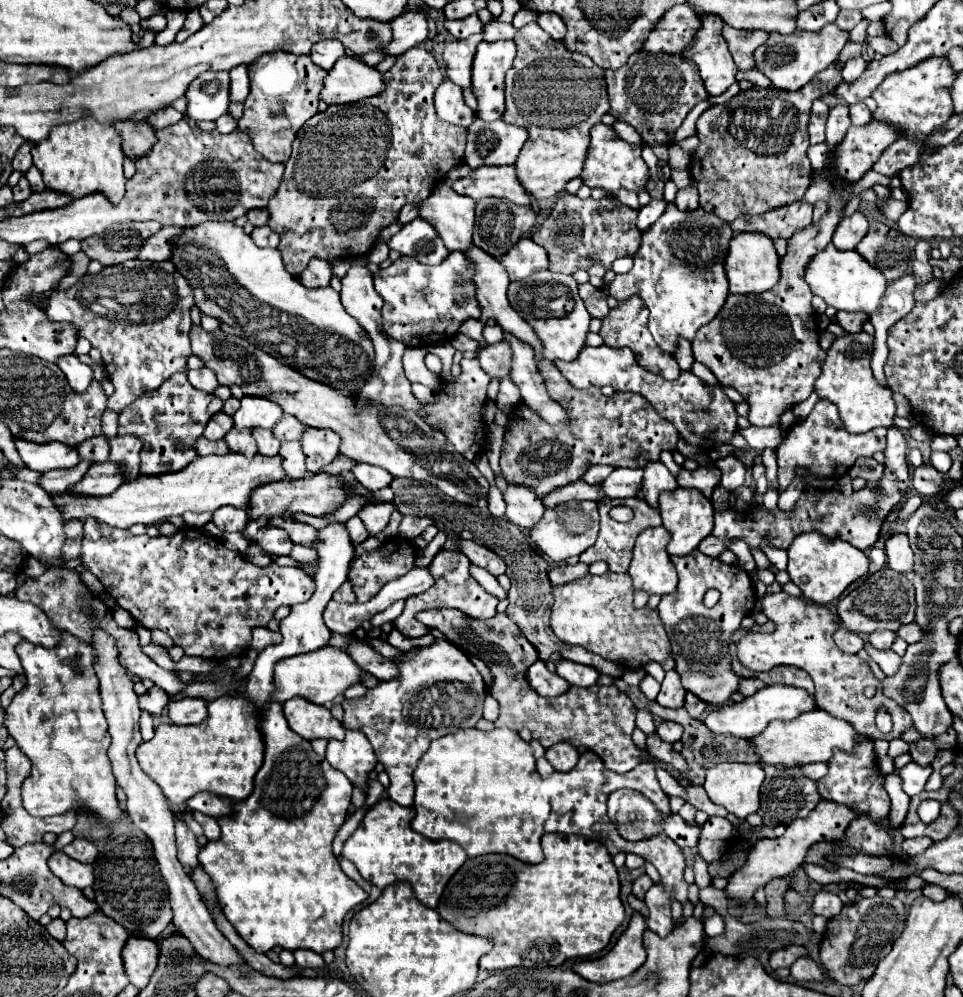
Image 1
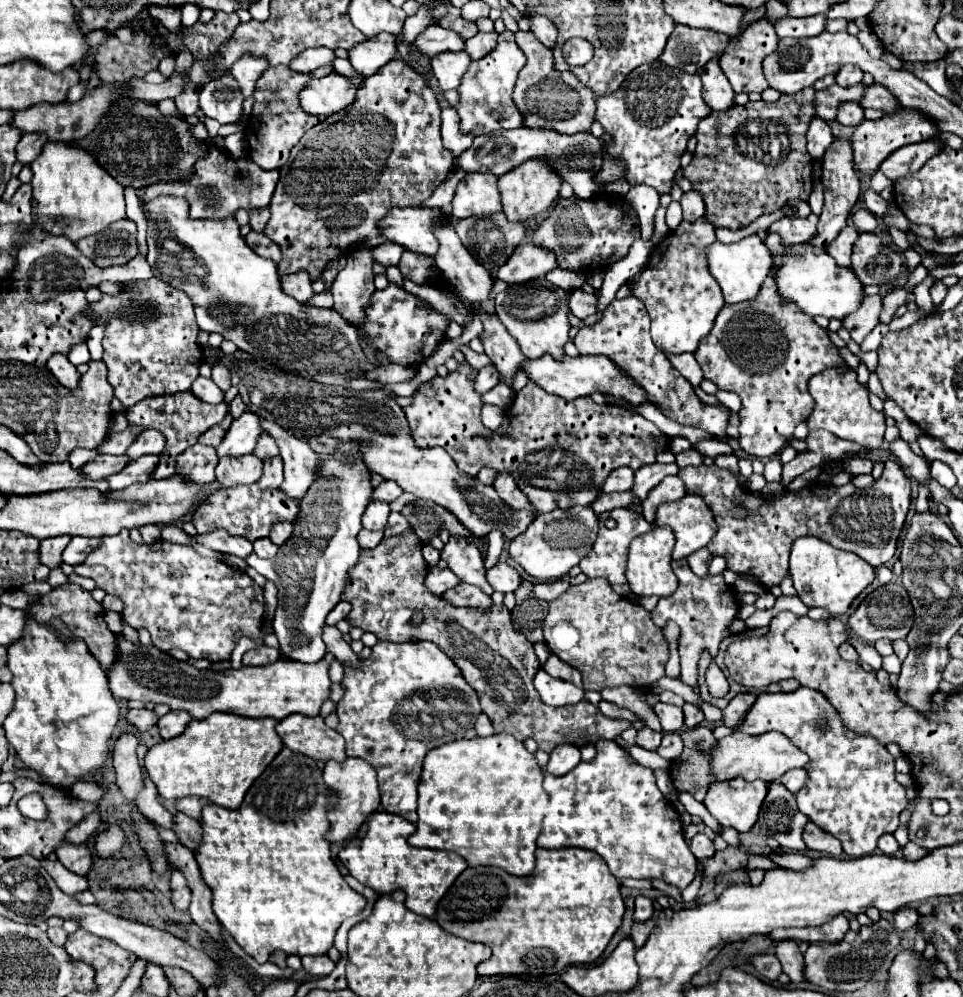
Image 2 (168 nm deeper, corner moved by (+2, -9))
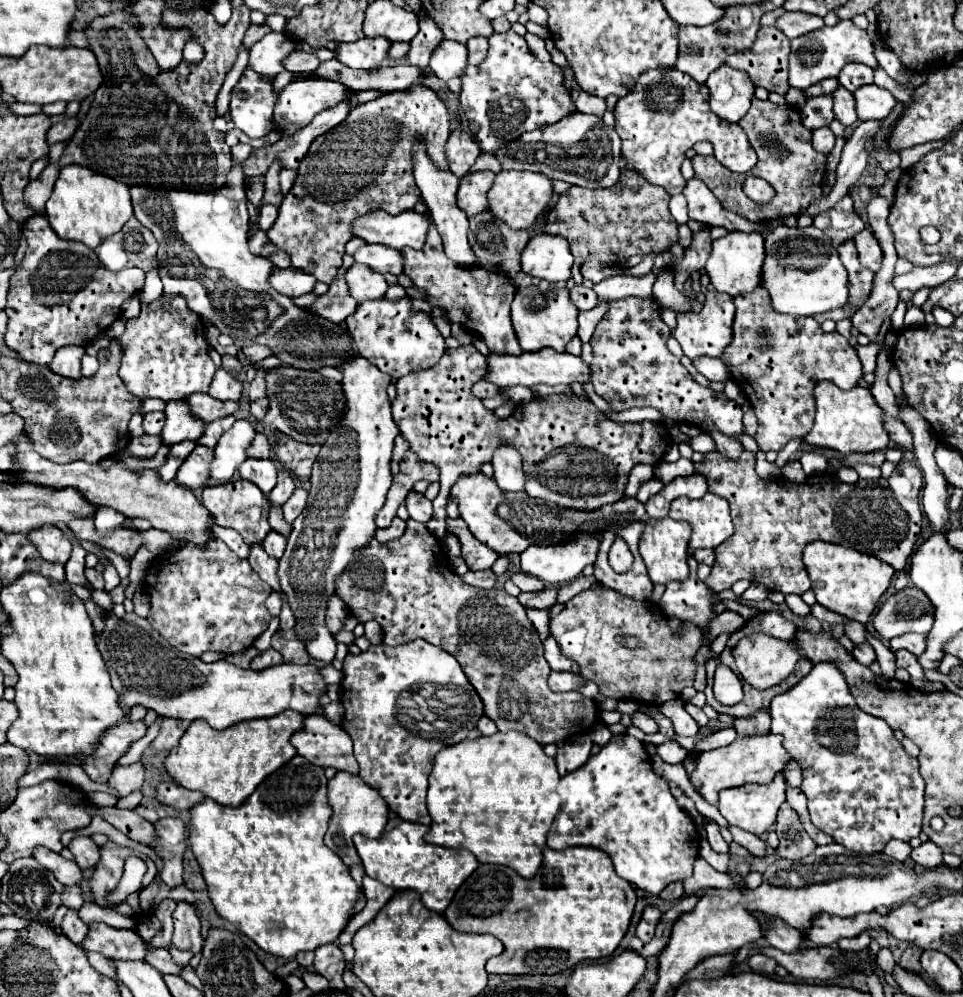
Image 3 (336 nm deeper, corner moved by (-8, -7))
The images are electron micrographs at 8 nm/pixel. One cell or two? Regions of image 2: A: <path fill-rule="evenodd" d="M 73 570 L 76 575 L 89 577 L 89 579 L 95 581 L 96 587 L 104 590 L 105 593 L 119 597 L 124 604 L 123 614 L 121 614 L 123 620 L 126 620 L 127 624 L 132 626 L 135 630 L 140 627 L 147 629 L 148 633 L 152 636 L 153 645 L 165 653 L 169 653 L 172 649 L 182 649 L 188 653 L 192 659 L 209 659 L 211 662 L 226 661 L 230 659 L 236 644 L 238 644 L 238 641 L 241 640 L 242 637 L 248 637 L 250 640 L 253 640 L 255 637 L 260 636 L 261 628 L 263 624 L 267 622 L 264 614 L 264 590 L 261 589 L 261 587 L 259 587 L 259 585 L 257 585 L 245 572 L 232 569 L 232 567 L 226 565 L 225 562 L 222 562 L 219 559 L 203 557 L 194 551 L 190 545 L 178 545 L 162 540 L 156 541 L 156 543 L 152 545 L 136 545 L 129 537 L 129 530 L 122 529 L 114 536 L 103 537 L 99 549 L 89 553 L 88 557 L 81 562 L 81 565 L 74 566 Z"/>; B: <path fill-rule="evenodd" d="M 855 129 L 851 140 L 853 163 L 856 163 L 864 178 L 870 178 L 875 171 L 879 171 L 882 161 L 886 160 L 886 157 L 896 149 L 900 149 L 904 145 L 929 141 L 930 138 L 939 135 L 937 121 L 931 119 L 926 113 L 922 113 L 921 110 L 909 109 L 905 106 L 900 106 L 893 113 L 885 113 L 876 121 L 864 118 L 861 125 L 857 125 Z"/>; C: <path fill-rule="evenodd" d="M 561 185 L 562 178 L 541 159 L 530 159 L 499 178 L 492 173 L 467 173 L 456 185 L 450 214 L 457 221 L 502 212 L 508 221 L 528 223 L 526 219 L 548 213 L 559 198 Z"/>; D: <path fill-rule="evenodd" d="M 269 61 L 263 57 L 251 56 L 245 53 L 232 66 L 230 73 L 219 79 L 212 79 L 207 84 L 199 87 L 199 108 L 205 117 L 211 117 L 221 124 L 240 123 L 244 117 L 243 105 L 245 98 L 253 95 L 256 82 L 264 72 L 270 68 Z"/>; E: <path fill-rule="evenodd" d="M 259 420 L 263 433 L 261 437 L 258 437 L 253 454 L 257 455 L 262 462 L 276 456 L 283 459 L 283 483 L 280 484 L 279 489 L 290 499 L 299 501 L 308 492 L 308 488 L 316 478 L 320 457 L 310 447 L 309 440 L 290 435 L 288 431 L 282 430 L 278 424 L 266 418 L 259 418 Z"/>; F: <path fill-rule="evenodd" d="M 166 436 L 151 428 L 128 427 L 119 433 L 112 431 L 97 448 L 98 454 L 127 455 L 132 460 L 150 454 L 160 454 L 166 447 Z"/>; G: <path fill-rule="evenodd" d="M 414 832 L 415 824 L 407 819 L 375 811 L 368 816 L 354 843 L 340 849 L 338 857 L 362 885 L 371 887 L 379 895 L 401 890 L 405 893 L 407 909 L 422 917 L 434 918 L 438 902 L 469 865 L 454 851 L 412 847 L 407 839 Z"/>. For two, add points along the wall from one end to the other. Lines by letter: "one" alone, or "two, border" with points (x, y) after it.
A: one
B: one
C: two, border (499, 178), (497, 180), (497, 190), (501, 211)
D: two, border (230, 73), (238, 85), (245, 97)
E: two, border (263, 433), (266, 432), (276, 441), (279, 455)
F: two, border (144, 429), (125, 450), (125, 453)
G: one

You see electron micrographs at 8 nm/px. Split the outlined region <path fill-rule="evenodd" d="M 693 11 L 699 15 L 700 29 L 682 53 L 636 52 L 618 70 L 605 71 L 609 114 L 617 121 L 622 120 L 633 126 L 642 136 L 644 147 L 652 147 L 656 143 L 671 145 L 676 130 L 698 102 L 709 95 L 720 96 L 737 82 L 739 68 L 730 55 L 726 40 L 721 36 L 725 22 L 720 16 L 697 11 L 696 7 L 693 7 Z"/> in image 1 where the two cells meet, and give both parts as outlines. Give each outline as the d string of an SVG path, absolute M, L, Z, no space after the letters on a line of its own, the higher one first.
M693 7L693 11L695 11L696 15L699 15L700 29L695 32L692 43L679 55L683 60L696 64L708 95L720 96L720 94L726 92L734 82L737 82L736 76L739 72L739 68L736 67L734 59L730 55L727 42L723 36L721 36L721 28L725 22L721 20L720 16L705 15L704 12L697 11L696 7Z
M665 52L631 54L618 70L605 71L605 83L609 114L617 121L622 120L633 126L642 136L644 147L652 147L656 143L671 145L688 112L709 96L696 64L683 60L680 55Z

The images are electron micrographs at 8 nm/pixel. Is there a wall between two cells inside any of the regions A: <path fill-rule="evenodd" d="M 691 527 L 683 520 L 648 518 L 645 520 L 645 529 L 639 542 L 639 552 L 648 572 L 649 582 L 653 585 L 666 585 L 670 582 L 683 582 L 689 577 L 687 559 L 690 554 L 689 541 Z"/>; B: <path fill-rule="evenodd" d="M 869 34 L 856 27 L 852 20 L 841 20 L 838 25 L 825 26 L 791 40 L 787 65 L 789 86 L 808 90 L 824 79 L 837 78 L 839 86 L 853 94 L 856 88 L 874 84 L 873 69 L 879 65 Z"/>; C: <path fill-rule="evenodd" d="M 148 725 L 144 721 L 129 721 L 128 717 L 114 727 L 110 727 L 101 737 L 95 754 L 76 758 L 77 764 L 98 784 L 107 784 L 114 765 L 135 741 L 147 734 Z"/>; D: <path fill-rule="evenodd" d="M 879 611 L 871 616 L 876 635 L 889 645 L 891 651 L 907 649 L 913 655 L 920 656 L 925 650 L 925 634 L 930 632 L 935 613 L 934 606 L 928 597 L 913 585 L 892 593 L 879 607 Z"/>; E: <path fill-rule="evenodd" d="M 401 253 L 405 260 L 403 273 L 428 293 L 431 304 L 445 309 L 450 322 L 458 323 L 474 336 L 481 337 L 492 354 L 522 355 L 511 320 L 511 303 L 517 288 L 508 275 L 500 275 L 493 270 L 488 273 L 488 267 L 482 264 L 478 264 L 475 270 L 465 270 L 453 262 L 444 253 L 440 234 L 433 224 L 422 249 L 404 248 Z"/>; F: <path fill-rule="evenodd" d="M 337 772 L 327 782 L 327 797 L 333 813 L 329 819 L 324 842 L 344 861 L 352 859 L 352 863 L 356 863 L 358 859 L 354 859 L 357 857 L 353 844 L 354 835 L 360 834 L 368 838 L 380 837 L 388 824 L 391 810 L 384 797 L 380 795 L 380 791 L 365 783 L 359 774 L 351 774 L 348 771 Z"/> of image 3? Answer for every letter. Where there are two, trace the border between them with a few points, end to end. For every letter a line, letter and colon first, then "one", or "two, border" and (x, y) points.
A: one
B: two, border (872, 70), (862, 62), (852, 61), (838, 73), (837, 78)
C: one
D: two, border (924, 634), (904, 633), (893, 637), (888, 643)
E: one
F: one

